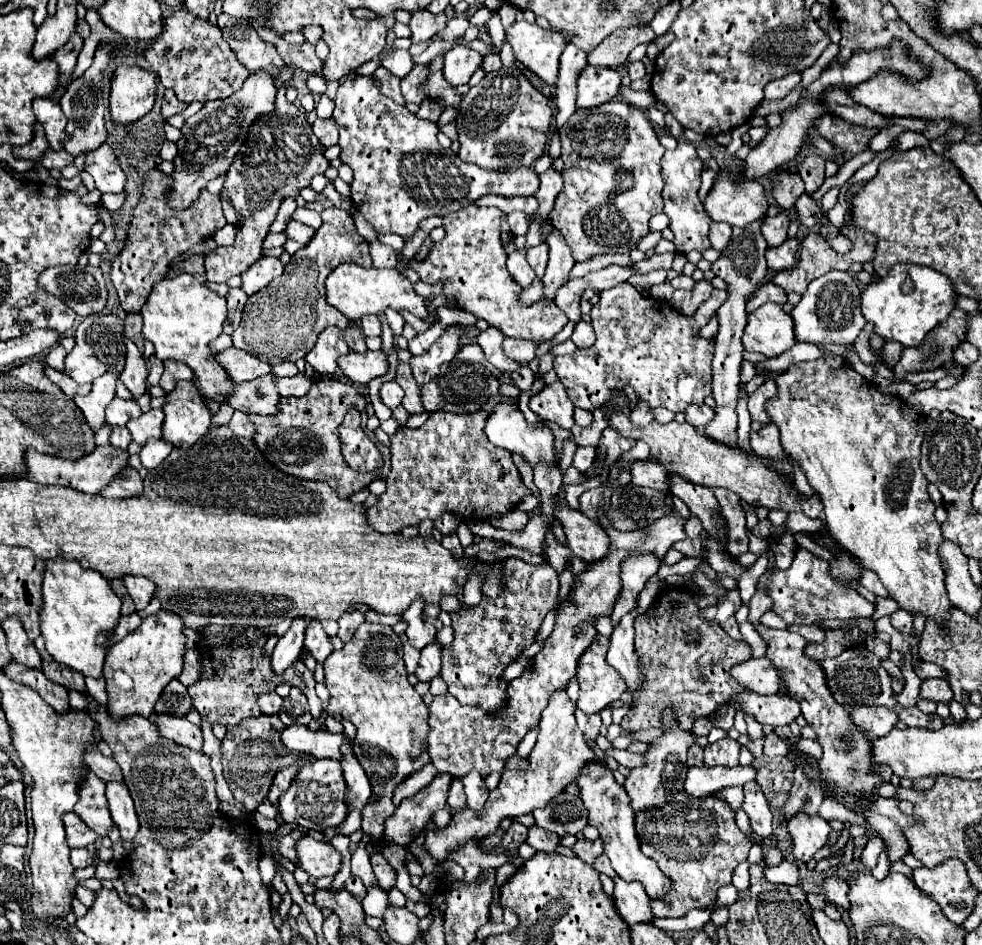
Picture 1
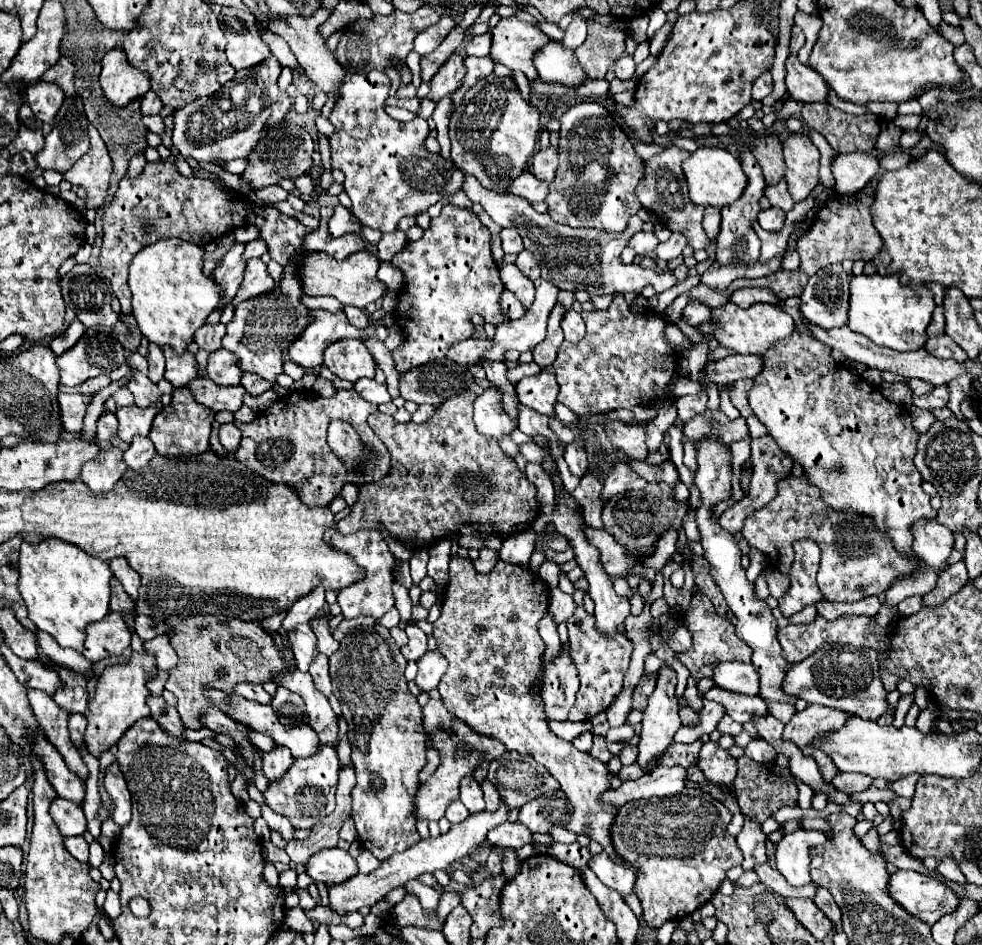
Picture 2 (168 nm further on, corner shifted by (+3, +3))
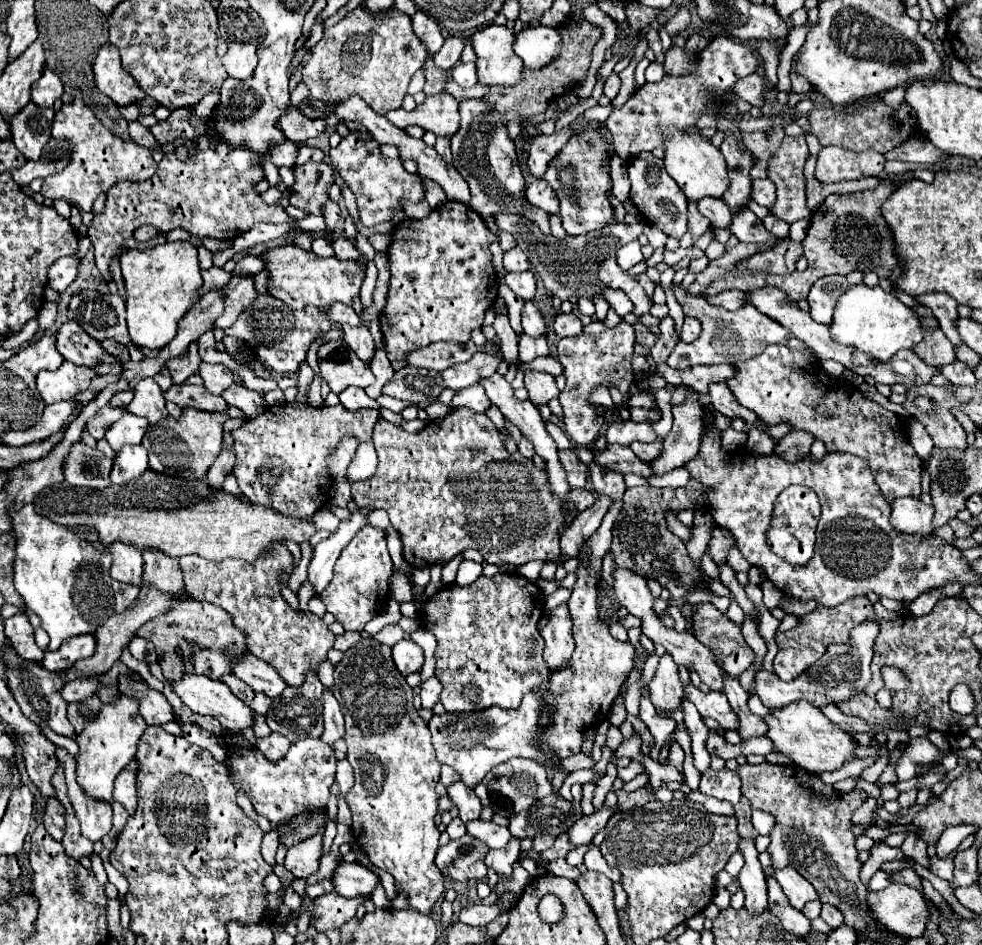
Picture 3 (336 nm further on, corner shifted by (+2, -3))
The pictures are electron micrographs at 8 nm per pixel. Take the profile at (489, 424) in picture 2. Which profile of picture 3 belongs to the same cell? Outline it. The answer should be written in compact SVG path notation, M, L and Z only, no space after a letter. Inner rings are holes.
M471 385L471 387L465 387L455 393L451 407L467 407L471 411L485 413L487 407L491 407L491 401L481 385Z

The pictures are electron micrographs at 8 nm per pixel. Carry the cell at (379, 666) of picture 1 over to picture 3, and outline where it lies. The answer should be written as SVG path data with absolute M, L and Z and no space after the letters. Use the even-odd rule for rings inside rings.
M361 639L355 647L343 653L343 659L335 665L333 695L337 697L345 715L345 743L347 759L355 769L355 785L347 793L345 801L353 813L353 835L369 861L395 877L399 893L409 895L409 905L421 913L431 913L437 899L443 895L443 875L435 867L435 853L439 849L439 831L433 823L437 813L437 783L441 763L435 757L427 723L417 715L413 707L413 689L401 677L391 659L391 647L377 641Z

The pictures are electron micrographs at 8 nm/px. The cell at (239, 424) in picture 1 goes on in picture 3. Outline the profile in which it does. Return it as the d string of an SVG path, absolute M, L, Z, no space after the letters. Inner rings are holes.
M223 447L219 457L215 459L215 463L211 465L209 473L207 473L207 481L209 481L209 487L221 487L223 485L223 479L225 475L233 469L233 463L235 463L235 451L233 447Z

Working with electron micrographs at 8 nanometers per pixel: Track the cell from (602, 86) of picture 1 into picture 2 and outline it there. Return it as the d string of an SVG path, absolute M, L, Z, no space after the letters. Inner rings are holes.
M548 39L548 43L536 51L534 67L538 71L538 77L548 83L558 81L566 87L578 87L586 79L582 67L574 57L574 51L564 49L562 43L554 39Z

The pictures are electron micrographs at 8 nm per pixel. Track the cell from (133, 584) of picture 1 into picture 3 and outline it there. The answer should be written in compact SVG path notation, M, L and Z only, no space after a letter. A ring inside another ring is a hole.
M119 543L111 549L113 565L111 565L111 577L115 581L121 581L125 585L143 585L143 553L137 547Z

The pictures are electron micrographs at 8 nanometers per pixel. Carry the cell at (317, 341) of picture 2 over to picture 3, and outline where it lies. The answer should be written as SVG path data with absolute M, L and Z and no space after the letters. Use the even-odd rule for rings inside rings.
M259 293L257 305L251 305L249 309L245 309L245 313L241 313L241 317L231 327L225 329L225 335L233 335L245 341L247 345L253 345L261 361L265 361L265 365L271 371L297 373L301 363L307 361L307 351L311 343L321 337L325 339L325 335L331 331L331 325L343 331L341 323L331 321L329 315L317 307L305 307L301 311L293 311L293 309L287 309L287 305L283 305L275 297Z

